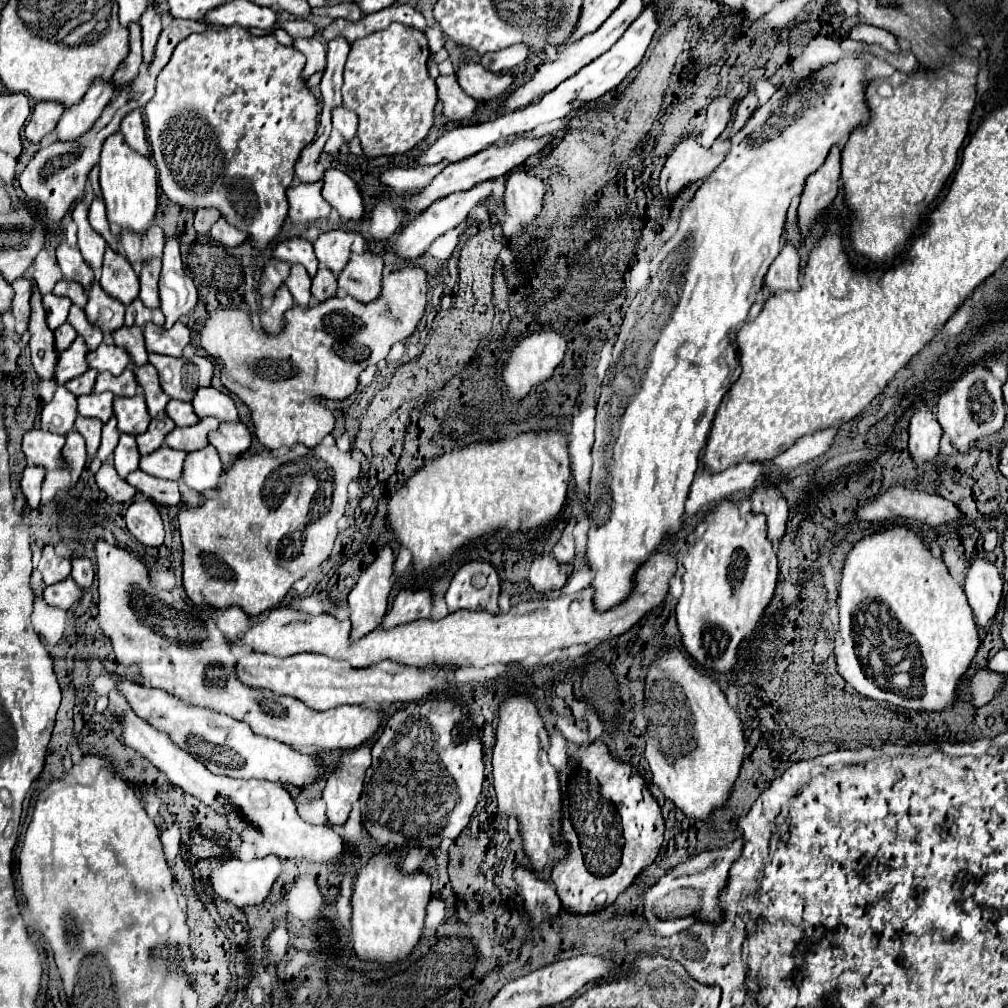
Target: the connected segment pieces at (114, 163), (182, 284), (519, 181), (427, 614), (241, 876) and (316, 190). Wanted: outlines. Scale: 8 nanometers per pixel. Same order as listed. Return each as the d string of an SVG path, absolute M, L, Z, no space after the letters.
M113 133L105 139L103 149L101 149L101 191L103 199L109 211L109 221L117 223L119 227L129 227L137 233L145 231L157 209L157 169L155 165L133 151L125 139L121 139L121 133Z
M167 239L165 253L163 253L163 269L159 279L159 299L161 299L161 311L165 315L163 329L173 327L183 315L193 311L197 303L197 289L193 285L193 279L187 277L179 243L177 239Z
M515 169L505 177L505 221L503 233L507 237L521 233L529 221L541 211L545 185L527 169Z
M401 589L393 601L391 611L383 619L383 629L391 629L417 619L431 619L431 607L433 597L427 589Z
M275 855L263 857L263 859L253 859L249 863L241 861L241 859L223 859L219 861L219 865L211 871L209 881L213 891L225 899L231 901L237 907L247 907L247 905L259 905L265 901L265 897L269 895L275 879L281 873L281 861Z
M321 181L299 183L297 187L289 187L287 203L289 203L287 217L293 223L301 223L301 225L325 219L331 211L331 205L321 197Z

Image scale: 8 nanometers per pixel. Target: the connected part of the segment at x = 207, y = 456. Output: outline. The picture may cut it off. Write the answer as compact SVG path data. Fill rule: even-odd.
M211 445L203 447L201 451L187 453L181 479L189 489L197 493L215 489L221 475L223 475L223 465L217 451Z

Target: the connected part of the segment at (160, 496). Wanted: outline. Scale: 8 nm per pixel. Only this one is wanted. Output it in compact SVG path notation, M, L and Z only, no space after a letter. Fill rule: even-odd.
M137 469L137 471L129 473L127 483L133 485L137 491L141 491L147 499L151 499L155 503L161 503L165 507L177 505L181 501L177 481L157 479L157 477L151 477L151 475L147 475L147 473L143 473L143 471Z

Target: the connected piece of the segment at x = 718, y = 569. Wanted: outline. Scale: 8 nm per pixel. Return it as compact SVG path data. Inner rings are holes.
M725 499L715 509L705 513L705 523L707 531L703 533L703 537L695 539L681 557L681 563L685 567L685 589L677 603L677 623L683 635L683 645L687 653L695 659L695 663L709 665L711 669L729 675L737 661L739 643L755 629L773 597L779 567L775 549L773 545L769 545L769 539L765 535L765 515L747 513L745 517L741 517L737 501Z

